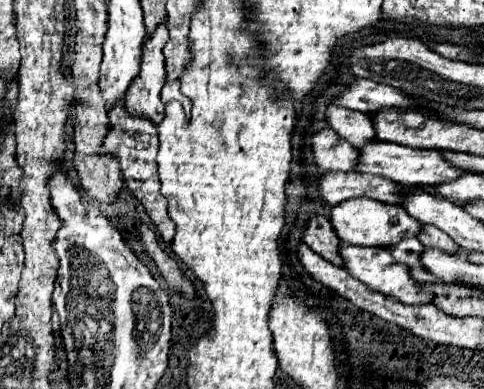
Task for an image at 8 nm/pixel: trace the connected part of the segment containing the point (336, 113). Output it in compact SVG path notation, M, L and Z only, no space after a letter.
M328 104L326 108L328 126L344 140L352 142L352 146L360 148L366 140L374 140L376 132L368 114L356 114L356 110L348 110L342 106Z

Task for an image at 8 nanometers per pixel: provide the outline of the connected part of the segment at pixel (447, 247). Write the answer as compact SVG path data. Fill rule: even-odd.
M422 224L424 230L420 230L418 234L418 240L424 244L424 246L432 246L432 248L440 248L444 252L456 252L458 246L456 242L446 234L442 232L440 228L436 226L428 226L428 224Z

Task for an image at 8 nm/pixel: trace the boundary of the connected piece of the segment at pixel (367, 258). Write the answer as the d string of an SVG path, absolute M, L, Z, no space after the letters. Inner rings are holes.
M342 246L338 252L340 252L340 258L344 260L344 268L348 270L348 274L352 274L356 280L364 282L370 290L376 290L384 296L396 298L398 302L404 302L404 304L428 304L428 302L432 302L432 292L420 290L420 286L416 286L416 282L410 278L408 266L396 262L386 250L364 248L364 246Z

